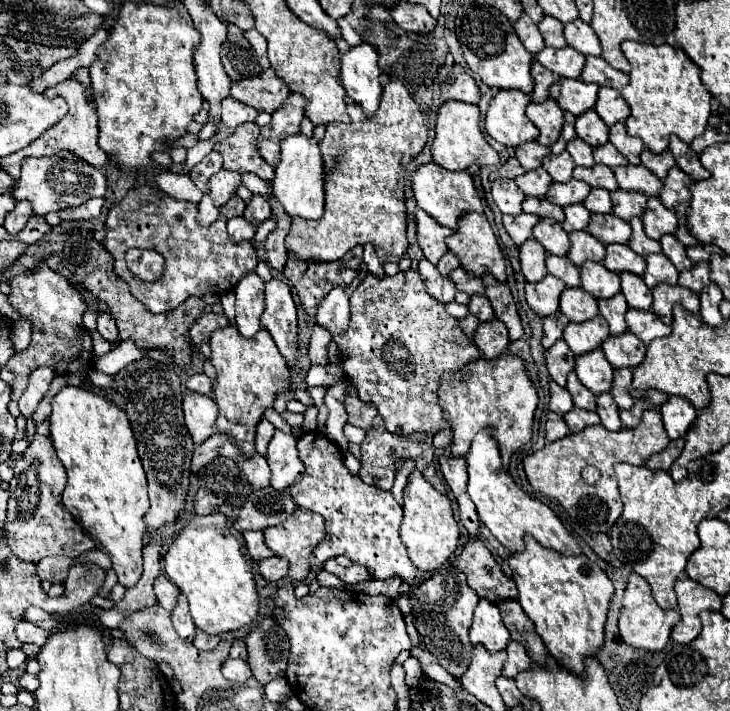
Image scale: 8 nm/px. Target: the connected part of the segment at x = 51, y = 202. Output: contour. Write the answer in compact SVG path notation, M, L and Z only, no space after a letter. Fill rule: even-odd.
M62 150L58 154L60 160L50 160L46 156L42 158L24 158L22 160L22 174L18 180L18 186L14 190L16 200L30 200L34 206L34 214L46 216L48 212L58 212L60 208L78 206L90 198L98 198L106 194L106 176L100 168L86 164L82 158L78 158L74 152Z

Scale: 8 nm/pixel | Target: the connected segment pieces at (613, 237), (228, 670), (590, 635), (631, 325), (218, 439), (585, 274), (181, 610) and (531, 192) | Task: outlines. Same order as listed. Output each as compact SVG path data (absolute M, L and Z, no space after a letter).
M592 214L588 232L602 244L628 244L628 240L632 236L630 224L620 220L614 214L606 214L606 216Z
M228 658L222 664L222 674L224 674L224 678L228 678L232 682L238 682L238 684L244 684L246 680L250 680L254 676L252 674L252 668L242 658L236 658L236 660L234 658Z
M524 536L524 550L510 554L506 562L508 562L508 566L512 570L512 578L518 586L518 602L522 604L528 618L534 622L536 632L544 640L548 652L560 664L566 664L566 668L570 668L574 674L580 674L584 670L584 658L596 656L596 652L604 640L606 612L608 612L610 598L614 594L614 586L612 586L610 578L594 562L590 562L584 554L568 558L552 548L542 546L532 536Z
M634 308L626 312L626 324L628 324L628 330L636 334L644 344L650 344L654 338L670 336L672 332L672 328L662 324L662 320L654 316L654 312L638 312Z
M214 434L204 444L196 446L194 456L192 456L192 470L200 470L204 464L212 462L218 456L218 450L226 440L228 440L226 434Z
M586 262L580 268L580 276L582 276L582 288L598 300L612 298L620 292L620 276L616 272L610 272L602 264Z
M184 594L178 596L178 604L176 608L172 610L172 622L174 622L174 628L176 632L180 634L180 638L192 642L194 640L194 622L192 622L192 616L188 612L188 600Z
M536 168L536 170L528 170L526 174L516 178L516 184L520 186L520 190L526 196L534 196L538 200L542 200L548 192L548 188L552 186L552 178L544 168Z

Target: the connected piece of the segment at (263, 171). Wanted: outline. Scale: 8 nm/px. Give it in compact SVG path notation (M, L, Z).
M242 124L238 130L228 136L224 142L220 142L214 150L218 150L224 158L224 166L228 170L236 170L240 174L254 172L260 178L272 178L274 168L266 164L266 160L258 152L258 136L260 126L258 124Z

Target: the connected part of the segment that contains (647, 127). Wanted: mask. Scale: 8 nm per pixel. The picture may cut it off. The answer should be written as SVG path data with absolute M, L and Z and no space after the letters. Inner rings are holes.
M630 40L622 44L622 52L632 66L630 82L622 90L622 98L632 110L626 120L628 134L642 138L646 148L654 154L668 150L668 136L672 134L686 144L700 136L708 124L712 96L700 80L700 68L686 56L686 52L670 44L652 46Z

